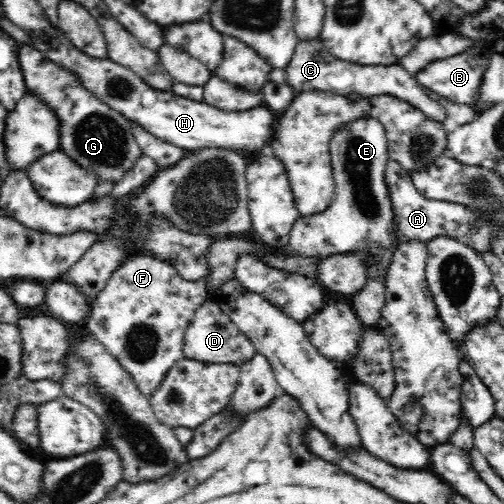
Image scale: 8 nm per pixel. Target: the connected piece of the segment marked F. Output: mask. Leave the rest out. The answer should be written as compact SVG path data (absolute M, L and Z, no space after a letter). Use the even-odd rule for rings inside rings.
M134 254L112 273L106 288L90 300L91 310L82 326L104 344L148 399L166 373L185 358L185 332L197 308L206 301L207 292L206 278L186 280L172 264Z

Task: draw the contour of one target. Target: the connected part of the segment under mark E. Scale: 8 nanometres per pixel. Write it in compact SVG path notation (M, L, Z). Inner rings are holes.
M376 119L355 120L343 129L335 132L330 140L331 165L335 180L335 194L324 212L300 217L289 232L287 250L310 259L322 260L335 254L362 253L366 265L366 282L372 279L384 279L395 250L404 242L399 240L395 210L385 181L386 165L389 161L388 139L382 124Z

